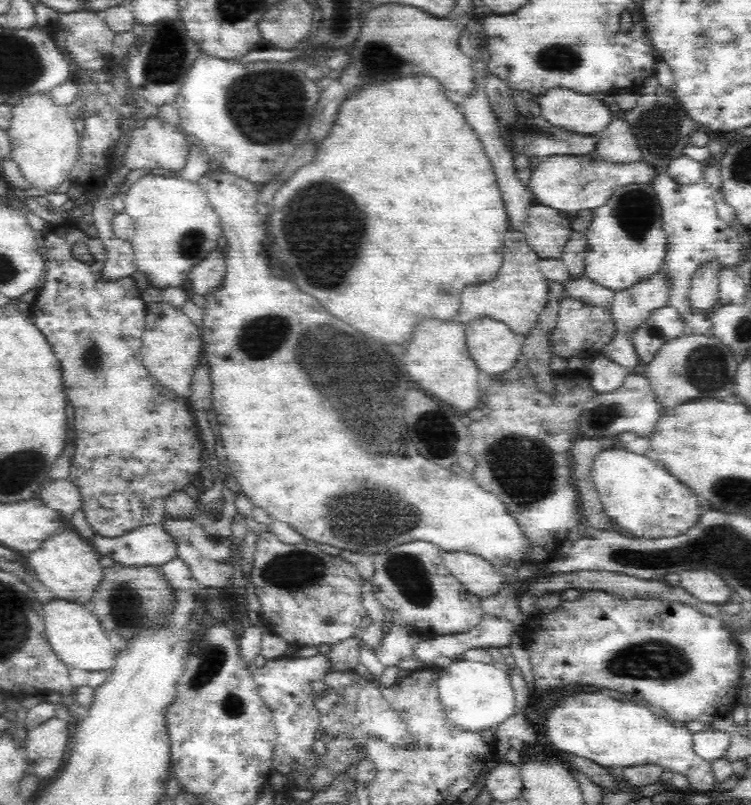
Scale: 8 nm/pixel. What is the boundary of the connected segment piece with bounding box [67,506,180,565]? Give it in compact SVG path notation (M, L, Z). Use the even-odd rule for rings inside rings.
M82 506L75 510L67 521L74 526L78 526L78 530L86 536L90 536L90 540L97 546L97 549L103 554L111 556L115 561L125 562L126 564L166 564L172 558L179 556L179 544L175 534L168 532L165 526L161 523L145 524L138 528L128 531L122 536L106 536L102 532L98 532L89 521L86 522L86 509Z

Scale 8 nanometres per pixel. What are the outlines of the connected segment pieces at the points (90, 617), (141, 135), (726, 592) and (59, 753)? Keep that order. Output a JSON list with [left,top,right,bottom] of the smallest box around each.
[[36,597,116,670],[126,117,189,171],[675,570,731,604],[22,717,70,776]]

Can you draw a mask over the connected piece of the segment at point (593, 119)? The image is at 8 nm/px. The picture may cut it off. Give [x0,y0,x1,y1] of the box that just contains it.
[534,87,613,132]

